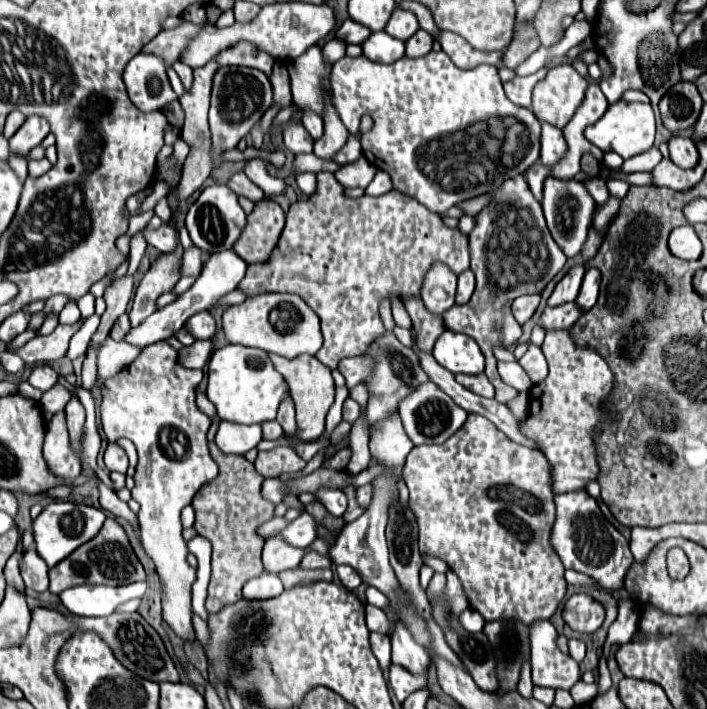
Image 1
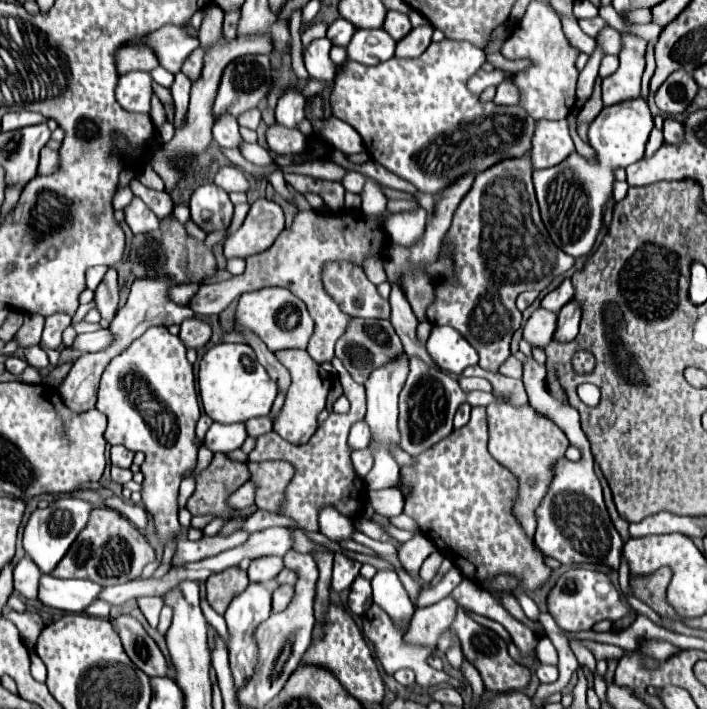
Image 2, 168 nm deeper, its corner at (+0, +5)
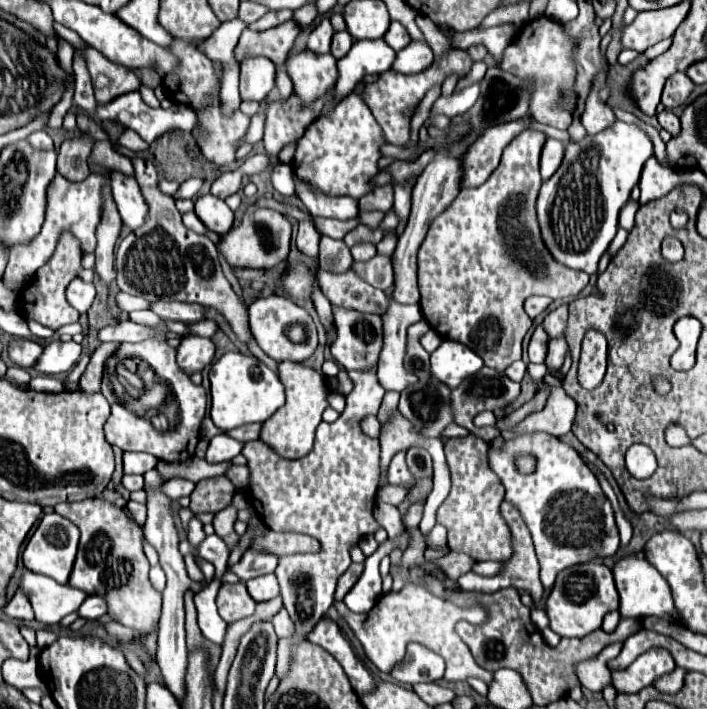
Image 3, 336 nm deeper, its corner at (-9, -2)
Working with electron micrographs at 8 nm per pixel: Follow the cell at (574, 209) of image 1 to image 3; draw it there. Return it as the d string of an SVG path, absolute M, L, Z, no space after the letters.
M615 120L595 136L585 136L579 144L569 144L559 170L541 186L537 198L537 218L541 234L557 262L573 270L597 272L599 258L609 248L617 232L617 216L639 182L643 164L653 156L649 134L637 124Z

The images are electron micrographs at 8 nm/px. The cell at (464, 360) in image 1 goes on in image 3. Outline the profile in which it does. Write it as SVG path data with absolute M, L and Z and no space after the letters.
M443 340L431 354L431 374L453 388L457 388L465 378L477 374L481 368L483 360L461 342Z

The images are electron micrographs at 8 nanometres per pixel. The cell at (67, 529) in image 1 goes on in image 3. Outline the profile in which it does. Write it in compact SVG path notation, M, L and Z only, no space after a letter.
M57 512L45 514L41 524L33 532L33 536L29 538L29 544L27 544L25 552L23 552L23 564L31 572L51 576L53 580L57 580L61 584L67 584L73 562L75 562L77 544L79 544L79 528L69 518L59 516Z

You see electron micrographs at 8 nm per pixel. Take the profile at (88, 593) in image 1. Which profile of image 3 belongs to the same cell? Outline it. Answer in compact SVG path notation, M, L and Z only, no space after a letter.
M25 572L21 578L21 588L27 592L35 618L47 626L59 624L71 612L77 612L87 594L69 584L59 584L47 576L35 572Z

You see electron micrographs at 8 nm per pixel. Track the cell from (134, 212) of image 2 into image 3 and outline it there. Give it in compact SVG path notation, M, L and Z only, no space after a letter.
M113 172L111 188L113 188L113 200L119 208L123 224L131 230L137 230L139 226L143 226L143 222L147 220L149 206L141 194L137 180L121 172Z

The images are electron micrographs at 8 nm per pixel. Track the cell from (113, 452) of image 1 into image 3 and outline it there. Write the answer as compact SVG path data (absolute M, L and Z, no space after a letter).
M123 452L123 470L125 474L145 474L153 470L159 460L147 452Z

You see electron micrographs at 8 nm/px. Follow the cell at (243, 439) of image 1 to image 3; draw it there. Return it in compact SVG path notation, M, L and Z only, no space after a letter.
M221 432L215 438L211 438L205 458L207 462L227 462L233 460L237 454L241 454L241 450L243 450L243 442Z

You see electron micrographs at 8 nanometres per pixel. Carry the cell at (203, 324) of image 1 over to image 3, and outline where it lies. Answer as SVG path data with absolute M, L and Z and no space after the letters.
M185 336L177 348L177 362L181 370L187 374L203 370L207 364L213 362L213 356L215 356L215 344L211 342L211 338Z

